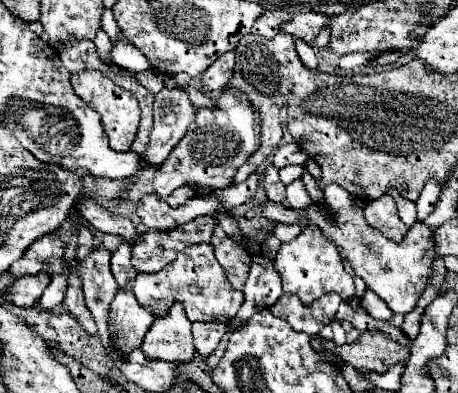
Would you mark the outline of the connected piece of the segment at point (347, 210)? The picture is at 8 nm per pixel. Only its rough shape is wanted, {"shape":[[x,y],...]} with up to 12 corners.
{"shape":[[341,186],[305,210],[265,202],[271,222],[309,220],[395,314],[417,304],[437,258],[435,230],[401,242],[365,222]]}

